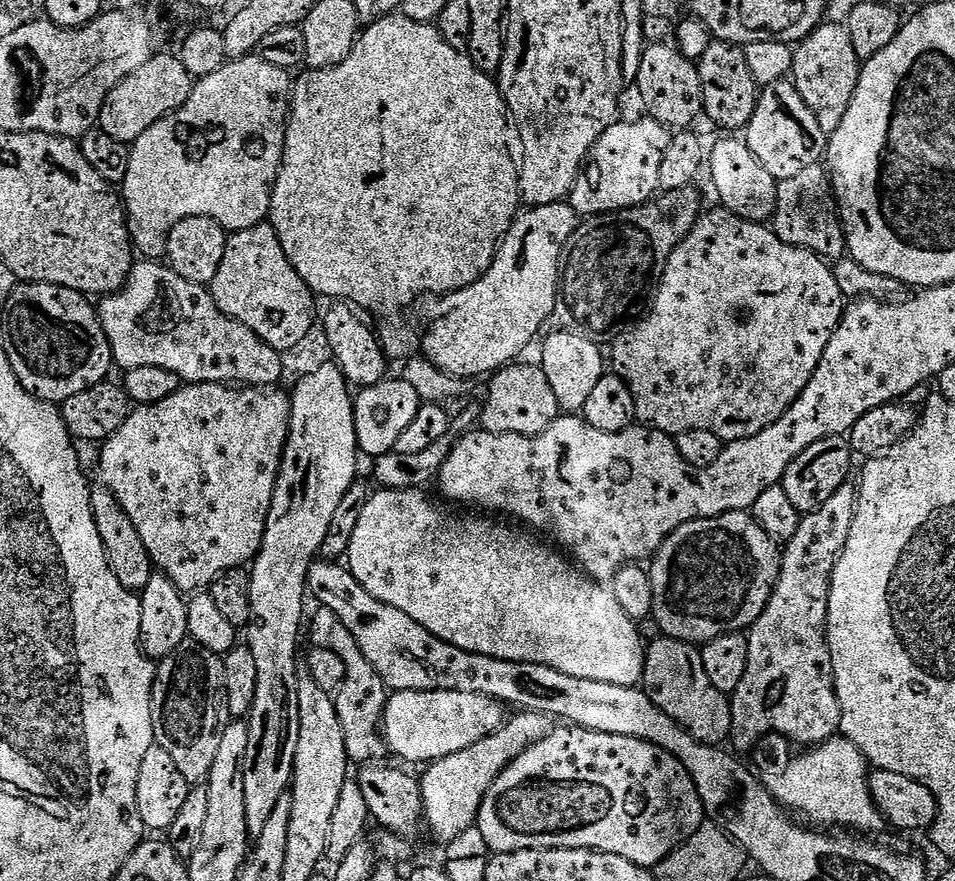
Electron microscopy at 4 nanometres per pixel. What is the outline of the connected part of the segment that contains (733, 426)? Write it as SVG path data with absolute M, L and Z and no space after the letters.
M727 210L719 211L708 212L705 216L703 213L693 224L692 231L681 239L680 245L673 250L662 269L658 287L655 289L656 301L652 304L652 313L644 321L641 319L627 334L617 335L612 356L610 352L611 367L612 364L616 367L613 368L615 375L628 383L628 388L636 399L637 421L649 428L656 428L659 432L667 432L673 438L681 436L686 430L710 430L710 434L725 442L745 440L778 422L778 418L782 418L788 407L806 390L814 370L818 370L826 354L826 346L834 330L840 325L840 319L846 311L846 294L840 289L835 271L829 265L827 268L824 265L827 263L815 252L808 252L804 248L796 248L794 244L782 242L776 237L775 231L763 223L743 220Z

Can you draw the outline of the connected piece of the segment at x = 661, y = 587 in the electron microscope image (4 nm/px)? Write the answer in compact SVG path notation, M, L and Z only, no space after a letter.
M747 511L727 512L721 516L710 520L691 520L688 524L683 524L681 528L671 533L660 548L656 559L651 561L650 575L655 598L655 619L660 619L660 628L665 637L673 640L683 640L685 642L707 642L716 640L719 636L739 633L741 630L751 629L752 625L759 620L760 615L766 610L772 598L772 592L776 589L776 583L780 578L780 567L782 565L782 548L777 541L772 540L770 534L766 532Z

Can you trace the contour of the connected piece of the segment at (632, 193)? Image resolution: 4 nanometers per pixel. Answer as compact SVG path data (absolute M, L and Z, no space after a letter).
M647 114L641 116L641 120L621 119L611 124L596 142L594 159L591 161L592 169L590 164L586 172L588 189L580 196L582 203L592 204L596 214L639 208L647 205L651 201L648 199L655 192L661 191L662 158L671 146L674 136L659 120L654 120Z

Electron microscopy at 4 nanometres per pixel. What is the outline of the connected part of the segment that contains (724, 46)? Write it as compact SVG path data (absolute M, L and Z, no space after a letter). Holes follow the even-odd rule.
M727 42L709 43L706 54L698 61L702 108L724 130L740 130L750 122L756 109L758 85L748 65L747 51L741 45ZM740 128L740 129L736 129Z

